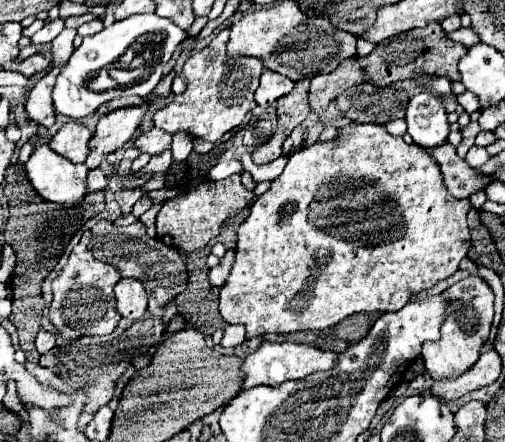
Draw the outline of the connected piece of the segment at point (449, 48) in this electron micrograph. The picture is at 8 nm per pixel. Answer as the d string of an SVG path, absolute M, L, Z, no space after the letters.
M426 24L424 28L414 28L410 32L398 34L394 38L388 38L386 42L380 42L376 50L366 56L366 58L346 58L338 64L338 68L330 74L318 74L310 80L310 92L308 100L314 110L322 110L330 100L334 100L342 90L370 82L376 86L388 86L390 82L396 80L406 80L414 70L422 70L426 74L442 74L452 78L452 82L460 82L460 72L458 72L458 62L466 54L466 46L460 42L454 42L448 38L448 34L442 30L440 24Z

